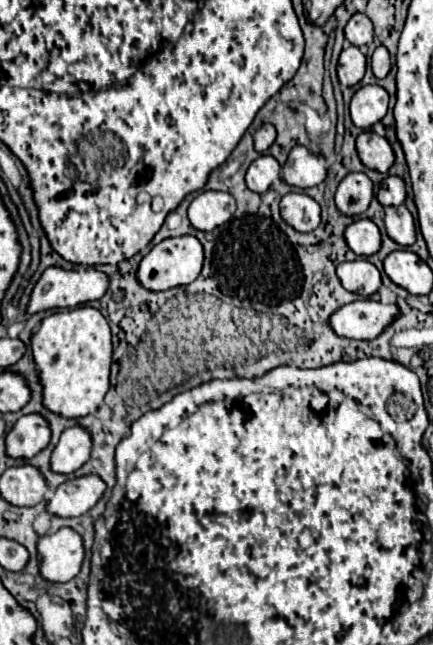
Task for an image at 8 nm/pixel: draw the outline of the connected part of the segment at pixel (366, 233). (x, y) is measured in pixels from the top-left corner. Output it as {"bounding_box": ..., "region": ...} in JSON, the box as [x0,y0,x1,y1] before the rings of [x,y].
{"bounding_box":[346,218,380,256],"region":[[[360,218],[346,228],[346,242],[358,256],[372,256],[380,250],[380,230],[372,220]]]}

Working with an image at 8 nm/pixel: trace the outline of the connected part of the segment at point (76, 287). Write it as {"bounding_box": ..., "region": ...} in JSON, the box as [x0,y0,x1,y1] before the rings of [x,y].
{"bounding_box":[28,266,108,314],"region":[[[52,266],[52,268],[46,268],[40,280],[36,282],[28,304],[28,314],[50,310],[50,308],[74,308],[78,304],[94,302],[94,300],[100,300],[106,290],[108,290],[108,276],[100,270],[78,272],[78,270],[64,270],[64,268]]]}

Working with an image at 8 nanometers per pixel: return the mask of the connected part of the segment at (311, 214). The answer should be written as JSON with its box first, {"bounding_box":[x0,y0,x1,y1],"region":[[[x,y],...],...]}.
{"bounding_box":[280,192,320,232],"region":[[[290,192],[280,200],[282,218],[298,232],[312,232],[320,224],[320,206],[306,194]]]}

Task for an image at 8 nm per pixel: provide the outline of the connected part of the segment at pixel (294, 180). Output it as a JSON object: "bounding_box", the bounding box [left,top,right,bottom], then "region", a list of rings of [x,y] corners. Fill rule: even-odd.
{"bounding_box":[282,146,326,188],"region":[[[296,146],[282,166],[282,180],[296,188],[312,188],[326,178],[324,164],[326,160],[322,154],[310,152],[304,146]]]}

